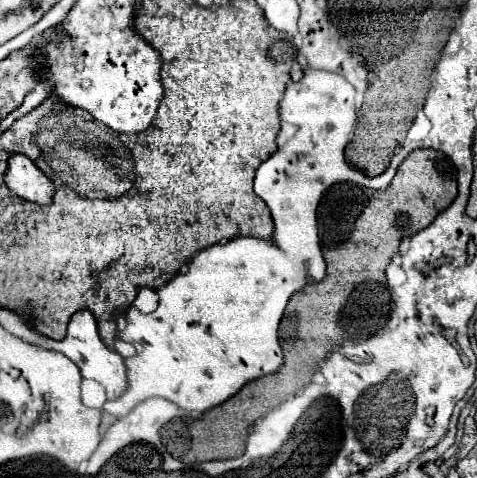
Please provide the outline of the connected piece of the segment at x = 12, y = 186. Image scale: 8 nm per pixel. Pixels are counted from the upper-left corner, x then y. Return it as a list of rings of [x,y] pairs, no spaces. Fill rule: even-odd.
[[[16,153],[8,159],[8,167],[4,171],[4,183],[12,195],[36,203],[50,205],[54,195],[54,183],[36,167],[32,159],[22,153]]]

